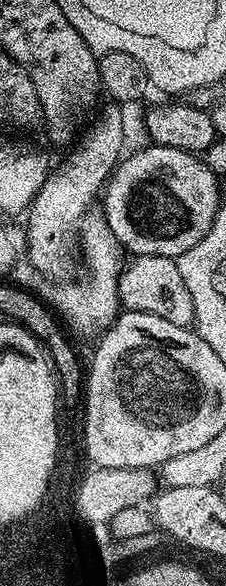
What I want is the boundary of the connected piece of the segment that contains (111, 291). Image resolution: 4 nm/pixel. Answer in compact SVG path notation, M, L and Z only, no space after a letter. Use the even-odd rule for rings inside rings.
M86 212L79 226L81 249L85 252L86 259L89 260L89 281L81 281L78 285L63 286L57 293L55 309L66 322L69 320L79 332L93 332L94 335L100 335L112 325L121 309L119 278L121 278L123 268L123 250L121 244L115 239L111 227L107 227L104 212L93 212Z

